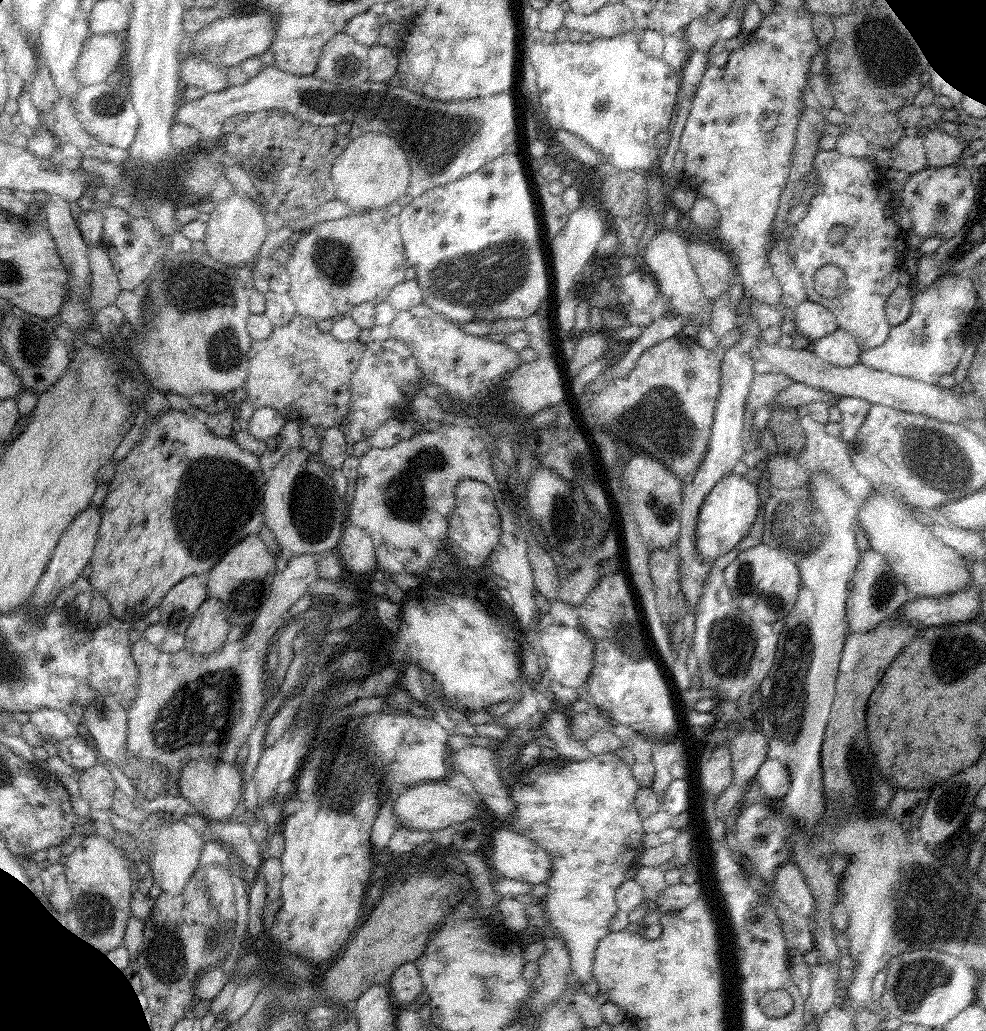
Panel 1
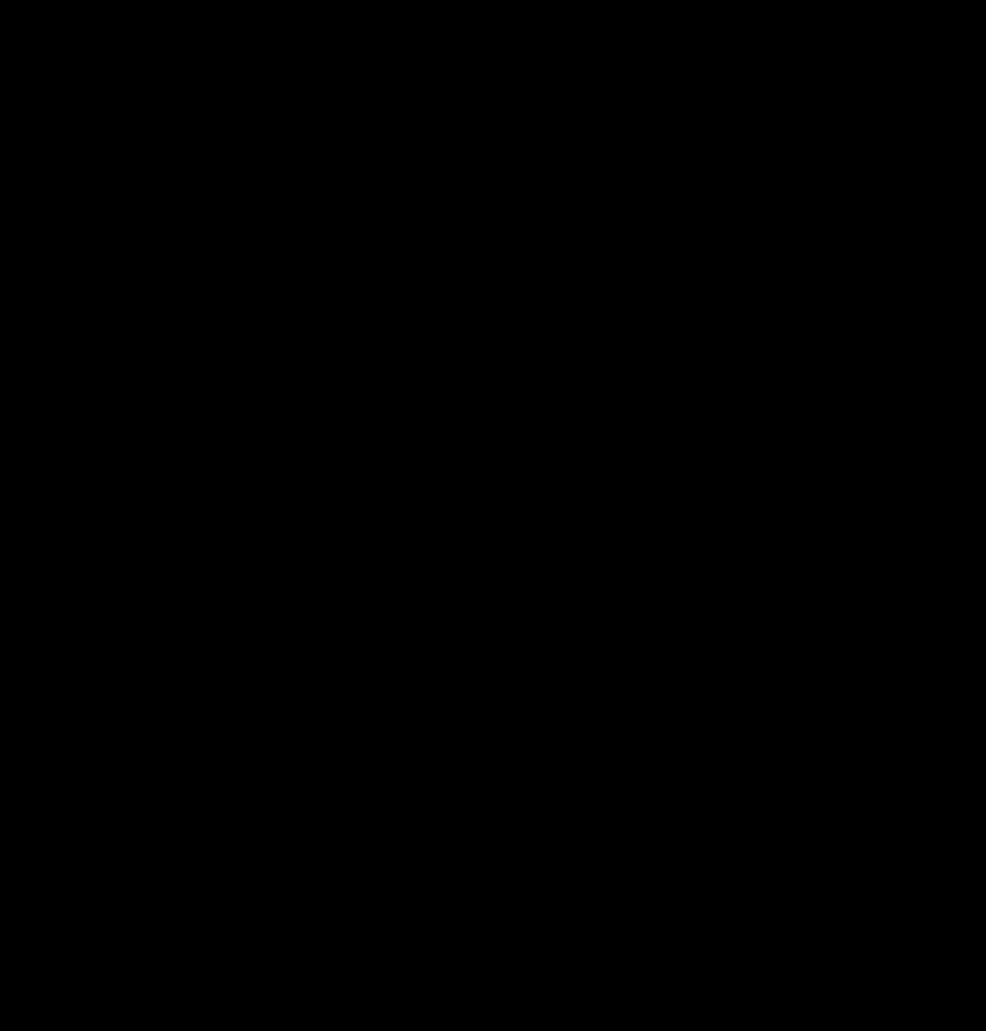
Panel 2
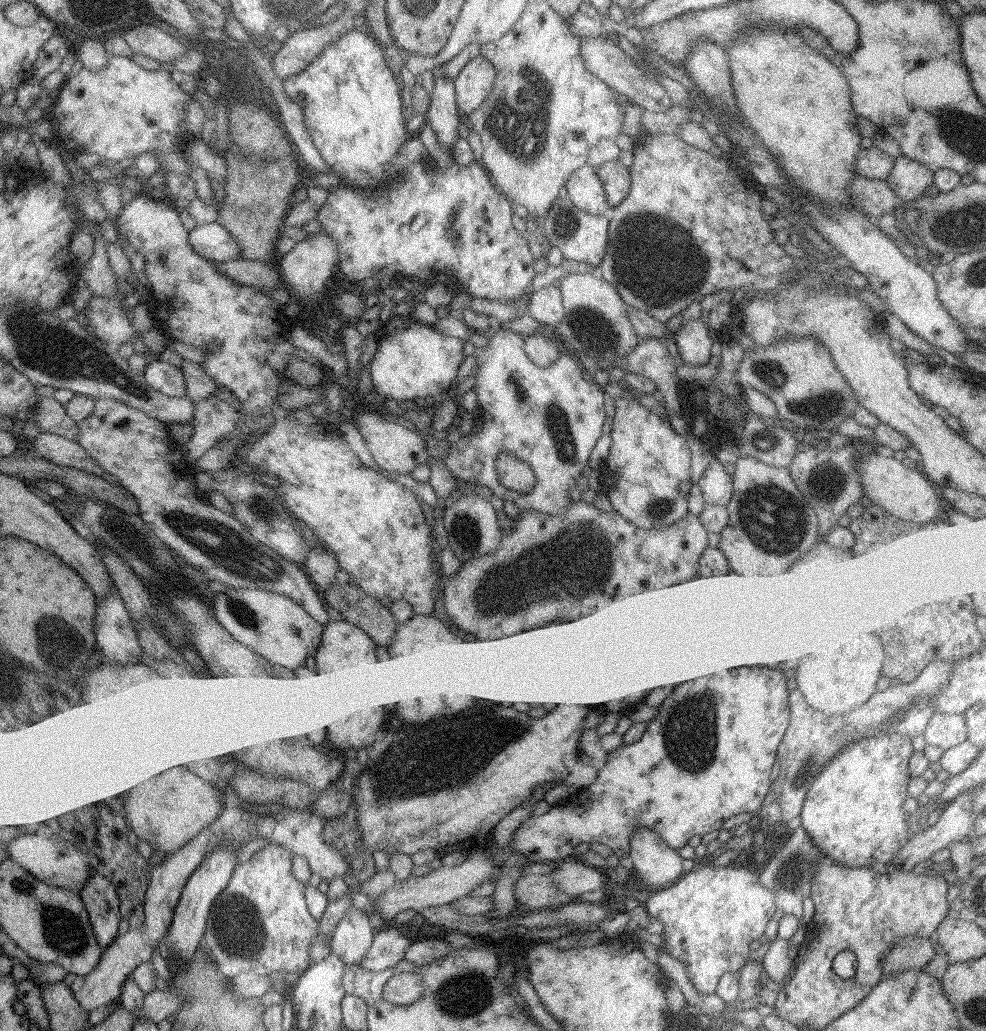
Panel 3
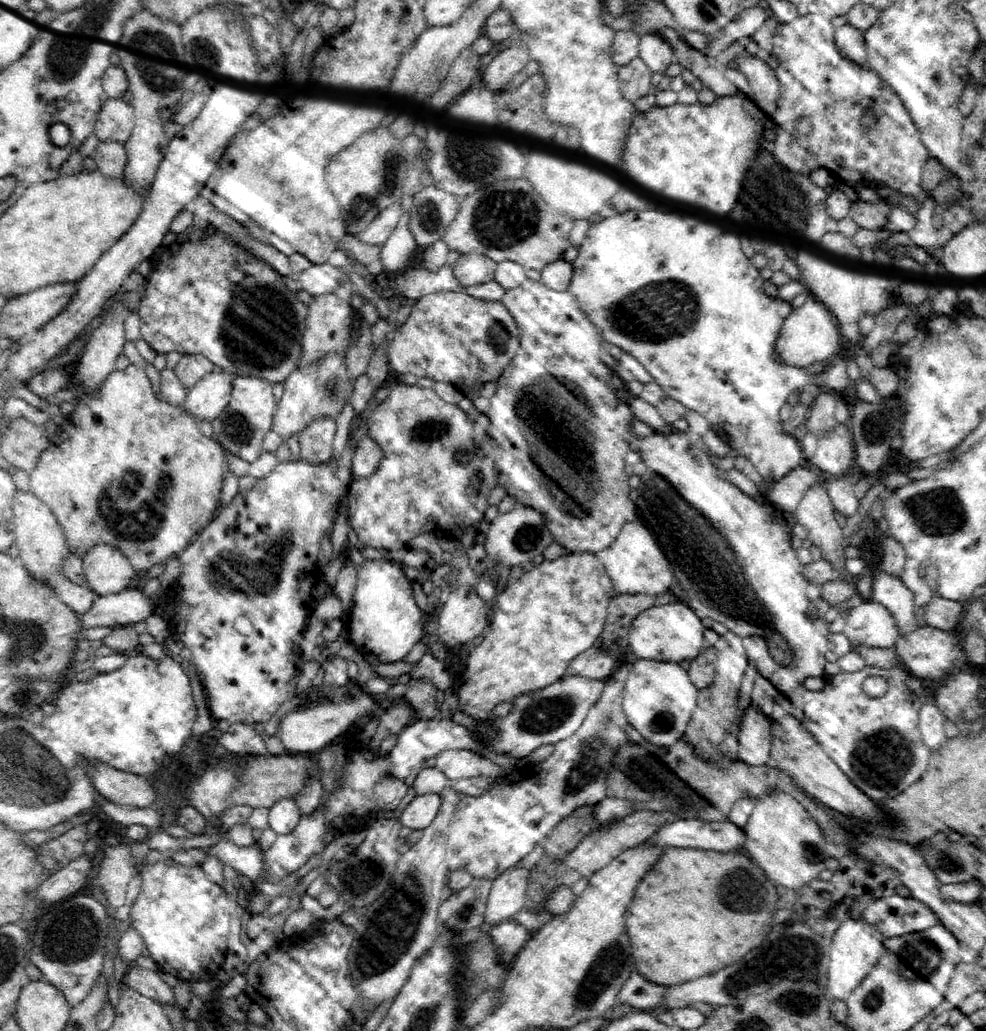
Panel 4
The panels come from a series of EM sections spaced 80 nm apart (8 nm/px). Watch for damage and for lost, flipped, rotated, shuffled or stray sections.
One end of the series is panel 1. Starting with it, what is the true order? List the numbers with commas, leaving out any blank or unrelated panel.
1, 3, 4

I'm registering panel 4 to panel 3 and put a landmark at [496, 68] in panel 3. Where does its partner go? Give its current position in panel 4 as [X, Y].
[99, 537]

